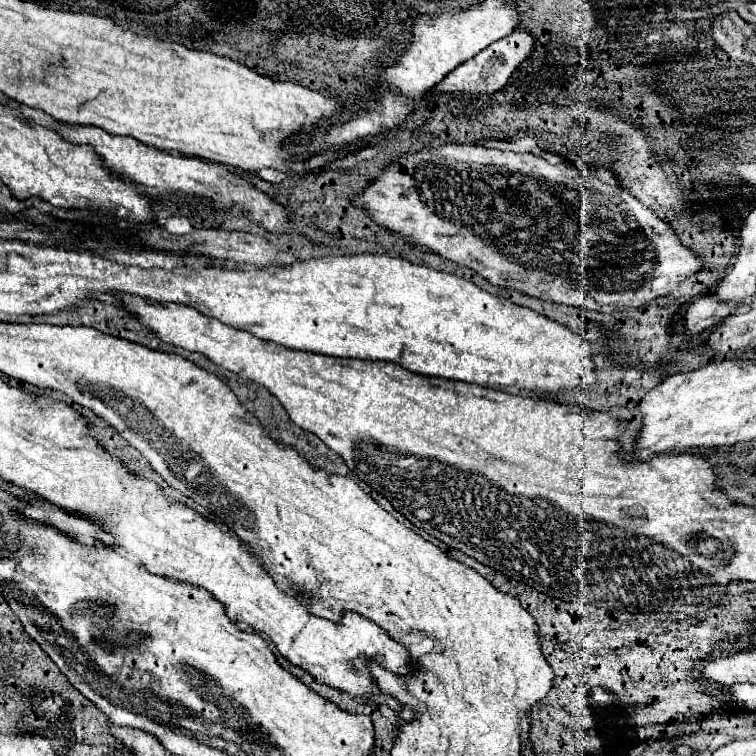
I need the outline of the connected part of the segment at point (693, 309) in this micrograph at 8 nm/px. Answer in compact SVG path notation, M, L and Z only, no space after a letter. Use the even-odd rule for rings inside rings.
M708 295L706 297L700 297L700 299L694 299L690 303L690 307L686 309L686 315L684 315L686 335L698 335L706 327L716 325L732 309L734 309L734 305L718 303L718 301L710 299Z

